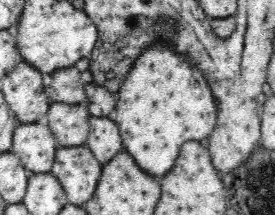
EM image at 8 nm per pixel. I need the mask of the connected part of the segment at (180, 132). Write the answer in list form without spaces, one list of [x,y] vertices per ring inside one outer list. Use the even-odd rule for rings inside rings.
[[[158,43],[137,57],[116,96],[111,119],[118,125],[123,151],[157,179],[173,169],[183,143],[207,139],[218,122],[212,89],[201,72],[186,57]]]

